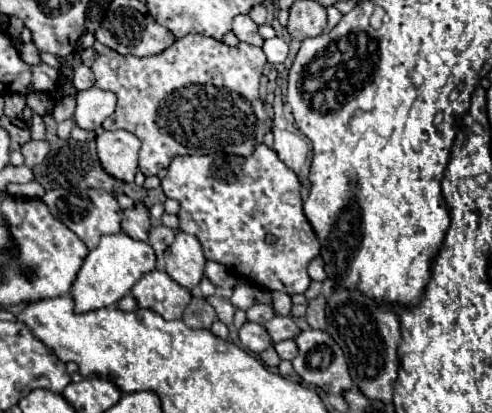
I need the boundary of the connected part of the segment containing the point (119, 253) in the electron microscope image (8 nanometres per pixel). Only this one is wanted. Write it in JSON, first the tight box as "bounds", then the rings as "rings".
{"bounds":[71,233,157,313],"rings":[[[125,233],[103,235],[101,243],[89,251],[77,279],[73,283],[71,295],[75,299],[75,311],[87,313],[101,307],[115,305],[123,295],[131,291],[131,287],[149,271],[157,269],[157,255],[147,241],[131,239]]]}

